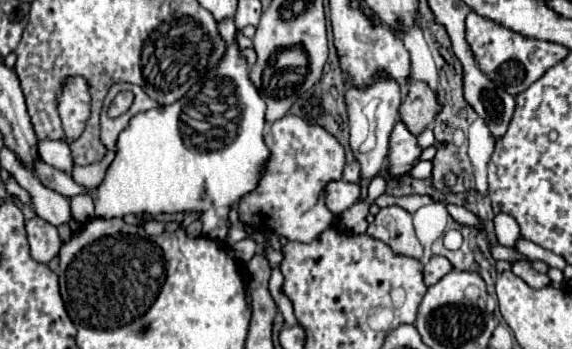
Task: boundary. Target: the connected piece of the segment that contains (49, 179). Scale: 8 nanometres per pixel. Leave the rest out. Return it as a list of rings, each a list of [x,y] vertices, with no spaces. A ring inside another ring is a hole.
[[[37,159],[37,163],[35,163],[35,173],[37,173],[39,181],[41,181],[45,187],[49,187],[49,189],[53,189],[53,191],[57,191],[57,193],[61,193],[61,195],[65,195],[65,197],[75,197],[75,195],[79,195],[79,193],[95,193],[95,191],[83,189],[81,185],[77,185],[77,183],[71,179],[71,175],[67,175],[67,173],[63,173],[63,171],[47,165],[47,163],[43,163],[41,159]]]

